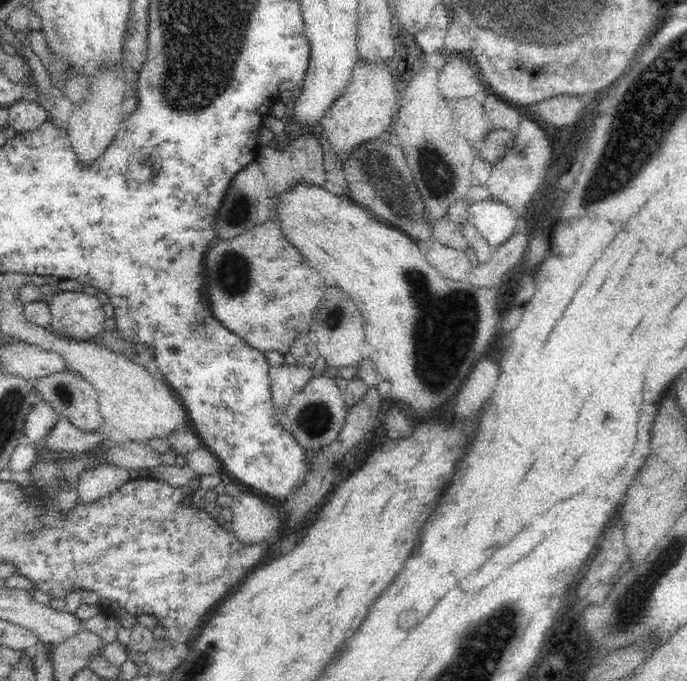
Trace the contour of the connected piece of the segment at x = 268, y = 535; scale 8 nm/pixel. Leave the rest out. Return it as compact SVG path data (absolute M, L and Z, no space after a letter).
M243 490L229 501L232 520L228 528L234 532L236 539L240 540L244 546L250 546L250 544L260 545L262 554L264 554L266 550L270 549L270 545L279 541L281 533L276 530L280 526L280 510L277 504L246 490Z

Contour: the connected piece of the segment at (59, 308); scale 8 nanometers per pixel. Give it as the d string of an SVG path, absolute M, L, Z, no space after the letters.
M62 291L47 298L47 304L51 314L49 329L61 337L76 341L92 342L93 338L104 335L103 325L110 323L110 321L106 319L103 305L96 297L87 295L84 291Z

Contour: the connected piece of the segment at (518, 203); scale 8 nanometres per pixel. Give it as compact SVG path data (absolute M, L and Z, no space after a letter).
M522 113L519 130L513 134L513 141L507 153L492 167L487 189L489 199L506 203L510 208L524 208L534 196L540 196L547 166L551 158L550 138L534 117Z

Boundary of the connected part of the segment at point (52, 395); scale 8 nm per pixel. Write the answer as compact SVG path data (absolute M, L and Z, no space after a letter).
M65 373L48 376L38 380L34 385L38 400L46 401L60 418L66 418L74 427L86 433L100 433L100 424L103 422L99 411L99 396L94 388L76 374Z

